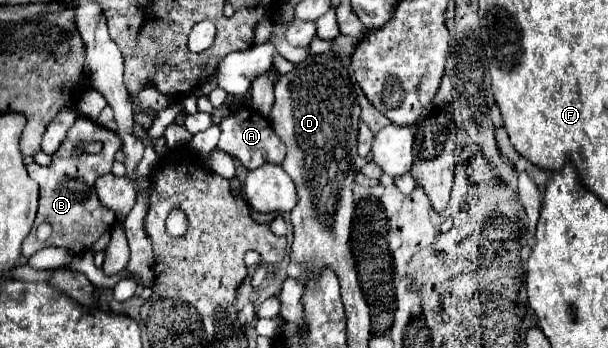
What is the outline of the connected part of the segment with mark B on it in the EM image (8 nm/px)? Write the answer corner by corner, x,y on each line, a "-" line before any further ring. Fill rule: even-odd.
76,119
74,129
70,129
70,137
66,137
64,145
54,155
52,165
48,167
38,167
36,163
30,165
30,175
40,185
40,205
38,205
38,217
34,225
48,223
52,227
52,235
42,243
36,239
32,231
22,243
22,255
26,259
38,249
44,249
50,245
64,247
66,251
72,251
72,253
82,253
90,249
98,241
98,237
110,229
110,225
114,225
116,215
114,211
106,209
100,203
94,191
94,181
110,173
114,163
114,153
118,149
120,149
120,137
114,131
108,131
102,125
88,119
-
84,141
102,141
104,147
100,153
86,153
80,147

